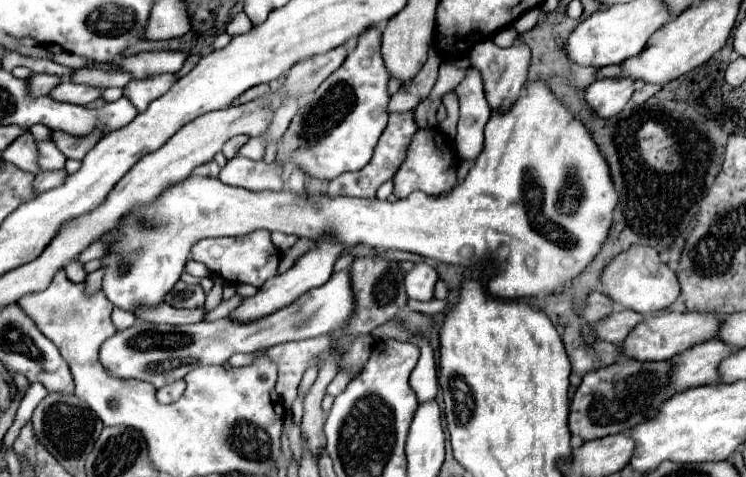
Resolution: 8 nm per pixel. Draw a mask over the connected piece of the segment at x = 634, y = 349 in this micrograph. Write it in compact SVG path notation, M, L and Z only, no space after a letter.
M661 313L647 317L641 321L629 337L621 343L619 351L627 359L637 361L665 361L675 357L679 351L685 351L687 347L699 345L703 341L709 341L717 335L721 319L717 315L703 315L703 313Z

